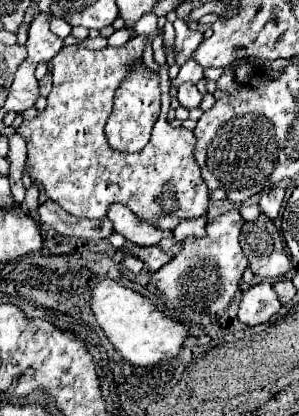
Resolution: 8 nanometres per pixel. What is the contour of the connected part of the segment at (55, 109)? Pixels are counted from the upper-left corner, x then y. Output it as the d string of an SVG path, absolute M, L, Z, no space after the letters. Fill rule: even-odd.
M136 35L126 43L126 46L106 46L106 48L102 48L102 50L86 50L86 48L80 48L80 46L64 46L64 48L52 58L52 62L50 62L50 64L52 64L54 86L52 86L52 92L48 94L48 106L46 106L46 110L40 112L38 118L28 120L28 122L22 122L22 126L18 128L18 134L26 136L26 140L28 140L28 172L30 172L30 176L32 176L32 180L34 180L34 182L42 182L42 186L44 186L44 190L46 190L46 196L48 196L50 200L58 202L66 212L70 212L70 214L74 214L74 216L78 216L78 218L104 218L108 206L114 204L114 202L120 202L120 204L128 206L140 220L144 220L144 222L148 222L148 224L154 224L154 226L160 228L160 230L174 230L182 220L186 220L186 218L190 220L190 218L198 218L198 216L204 216L204 214L206 214L206 210L208 210L208 200L210 200L210 190L208 190L206 182L204 182L202 176L200 176L200 166L198 166L196 160L194 160L194 132L190 132L190 130L186 130L186 128L174 128L174 126L170 126L168 120L166 120L166 112L170 110L170 78L168 78L168 66L160 66L160 70L158 70L158 74L160 74L160 88L162 88L162 114L160 114L160 118L156 120L156 124L154 124L154 128L152 128L152 138L150 138L150 142L148 142L140 152L126 154L126 152L118 152L118 150L110 148L110 146L108 146L108 140L106 140L106 136L104 136L104 124L106 124L106 120L108 120L108 116L110 116L110 112L112 112L112 88L118 88L118 84L122 82L122 78L124 78L124 74L126 74L126 66L134 64L134 62L138 62L138 60L142 60L145 43L146 40L143 35Z

